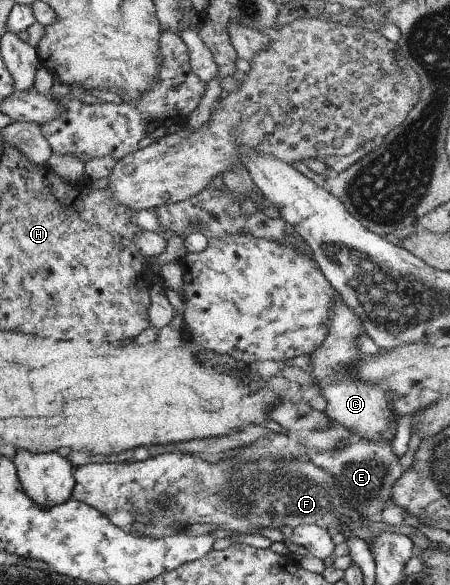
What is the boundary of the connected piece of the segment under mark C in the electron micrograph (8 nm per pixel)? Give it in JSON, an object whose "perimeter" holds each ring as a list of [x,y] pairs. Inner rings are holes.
{"perimeter":[[[334,297],[334,304],[328,317],[328,332],[321,345],[309,355],[308,370],[326,401],[325,415],[346,430],[355,434],[357,439],[368,442],[389,442],[396,431],[394,411],[389,409],[389,399],[383,388],[364,384],[350,373],[348,367],[360,360],[361,354],[353,346],[353,337],[361,333],[360,319],[339,299]]]}

